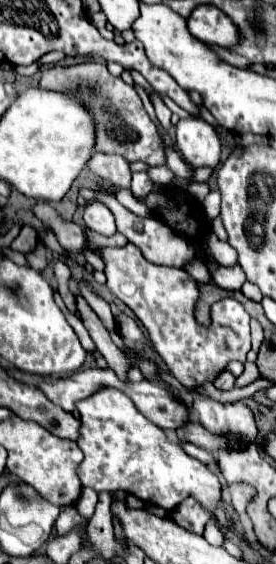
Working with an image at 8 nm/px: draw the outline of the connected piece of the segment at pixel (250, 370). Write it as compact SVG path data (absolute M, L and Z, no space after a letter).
M245 363L245 371L237 377L237 387L245 387L249 383L253 383L255 379L259 379L259 369L255 363Z

